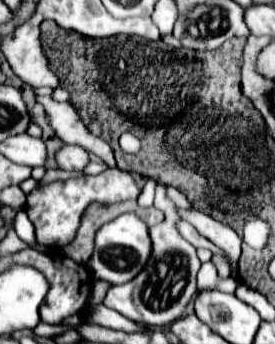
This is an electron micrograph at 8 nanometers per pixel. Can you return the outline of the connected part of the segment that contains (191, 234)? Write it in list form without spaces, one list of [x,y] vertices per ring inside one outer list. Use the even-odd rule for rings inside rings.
[[[179,221],[177,223],[177,229],[182,237],[189,241],[196,249],[209,249],[212,253],[220,254],[221,256],[223,256],[225,260],[229,263],[226,254],[224,254],[224,252],[222,252],[222,250],[220,250],[218,247],[214,246],[214,244],[212,244],[212,242],[210,242],[208,239],[200,235],[196,228],[194,228],[194,226],[192,226],[190,223],[182,223],[182,221]]]

